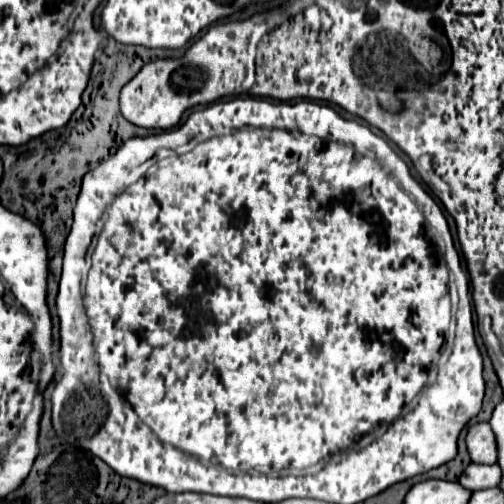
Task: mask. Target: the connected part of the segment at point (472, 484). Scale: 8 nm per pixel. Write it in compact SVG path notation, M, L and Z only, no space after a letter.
M470 463L460 477L460 485L470 489L470 491L498 487L500 485L500 467L498 465Z

